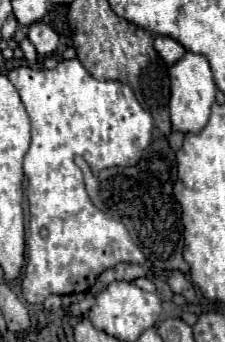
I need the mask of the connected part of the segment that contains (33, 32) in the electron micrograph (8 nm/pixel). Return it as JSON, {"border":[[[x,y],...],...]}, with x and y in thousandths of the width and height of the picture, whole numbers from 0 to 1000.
{"border":[[[187,61],[142,67],[124,79],[124,114],[151,126],[151,137],[160,137],[160,149],[178,161],[240,155],[249,137],[258,137],[258,102],[249,102],[249,91],[222,73],[187,67]]]}

